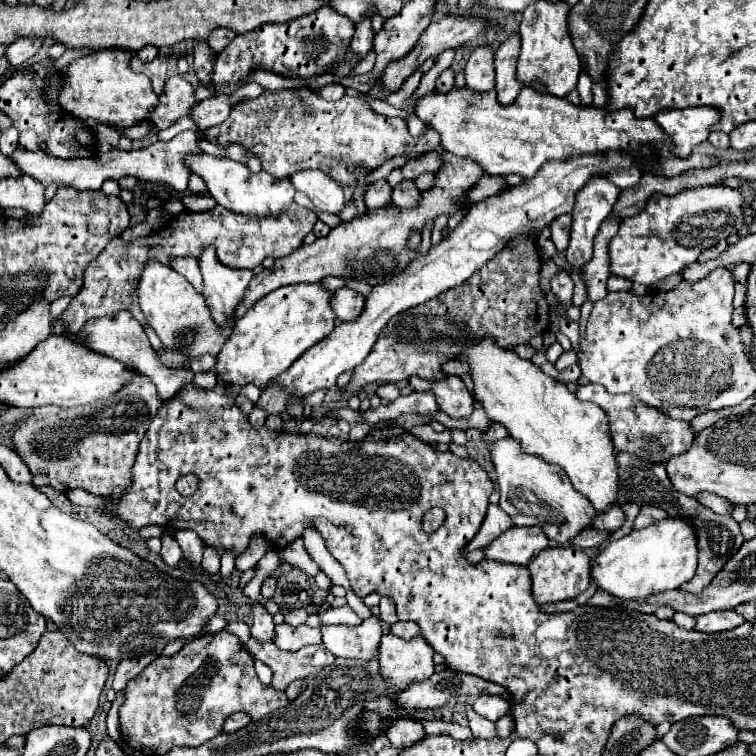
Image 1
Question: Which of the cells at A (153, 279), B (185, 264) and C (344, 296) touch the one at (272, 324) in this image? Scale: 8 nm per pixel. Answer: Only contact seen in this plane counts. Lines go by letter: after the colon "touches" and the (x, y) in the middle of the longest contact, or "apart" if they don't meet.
A: touches (222, 345)
B: apart
C: touches (329, 305)

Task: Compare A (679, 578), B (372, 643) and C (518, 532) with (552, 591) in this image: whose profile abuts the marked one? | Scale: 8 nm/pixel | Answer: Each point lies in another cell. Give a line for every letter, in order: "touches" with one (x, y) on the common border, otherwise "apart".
A: touches (589, 570)
B: apart
C: touches (536, 555)

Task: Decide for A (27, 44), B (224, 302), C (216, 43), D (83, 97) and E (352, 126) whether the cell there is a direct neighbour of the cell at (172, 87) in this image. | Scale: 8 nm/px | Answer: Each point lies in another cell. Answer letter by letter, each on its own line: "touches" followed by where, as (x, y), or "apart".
A: apart
B: apart
C: apart
D: touches (154, 107)
E: touches (173, 123)

